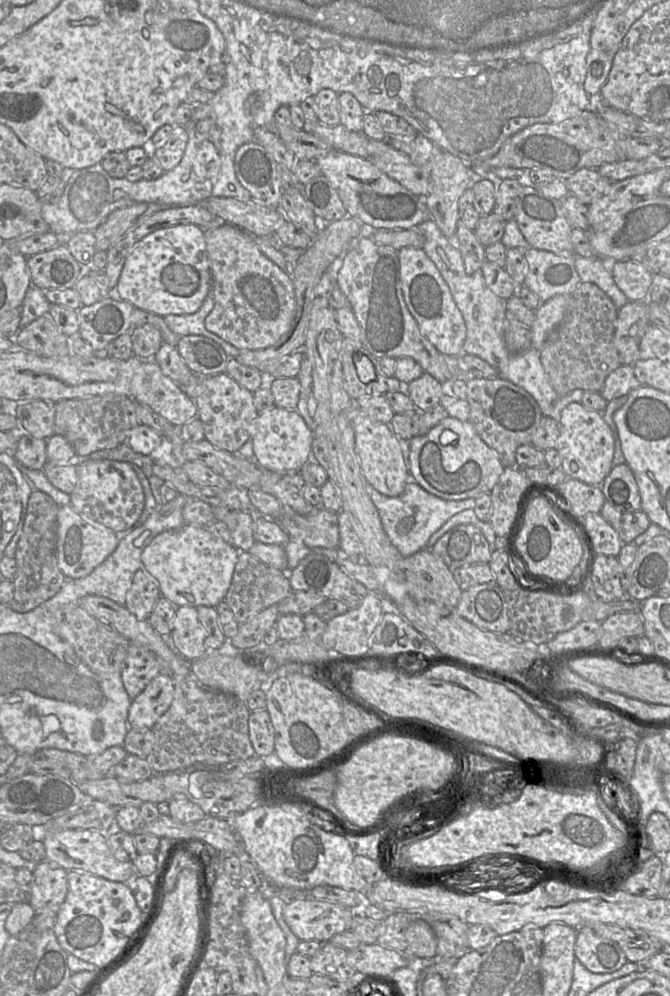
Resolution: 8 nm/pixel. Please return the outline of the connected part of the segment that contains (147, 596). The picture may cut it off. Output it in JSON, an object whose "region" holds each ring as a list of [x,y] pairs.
{"region":[[[141,568],[134,574],[125,606],[137,619],[147,621],[160,597],[157,583]]]}

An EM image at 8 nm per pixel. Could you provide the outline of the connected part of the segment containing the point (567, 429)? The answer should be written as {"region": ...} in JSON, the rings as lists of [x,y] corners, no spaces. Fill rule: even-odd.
{"region":[[[569,403],[559,420],[559,436],[555,449],[561,457],[561,469],[568,478],[583,483],[601,486],[613,468],[614,438],[610,427],[603,420],[601,412],[590,410],[582,403]]]}

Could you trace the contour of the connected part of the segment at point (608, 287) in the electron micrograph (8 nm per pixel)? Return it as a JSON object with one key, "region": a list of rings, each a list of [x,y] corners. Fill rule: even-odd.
{"region":[[[575,257],[575,268],[581,282],[592,282],[596,284],[620,309],[629,300],[617,287],[613,280],[611,267],[615,261],[601,260],[599,258]]]}

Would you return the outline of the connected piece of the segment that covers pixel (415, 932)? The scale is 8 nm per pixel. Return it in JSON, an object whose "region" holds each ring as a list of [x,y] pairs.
{"region":[[[424,920],[412,921],[405,930],[405,938],[407,941],[406,951],[400,952],[400,953],[406,953],[407,955],[414,955],[419,958],[429,958],[429,957],[436,956],[436,954],[437,954],[437,938],[436,938],[436,935],[435,935],[433,929],[426,921],[424,921]]]}

